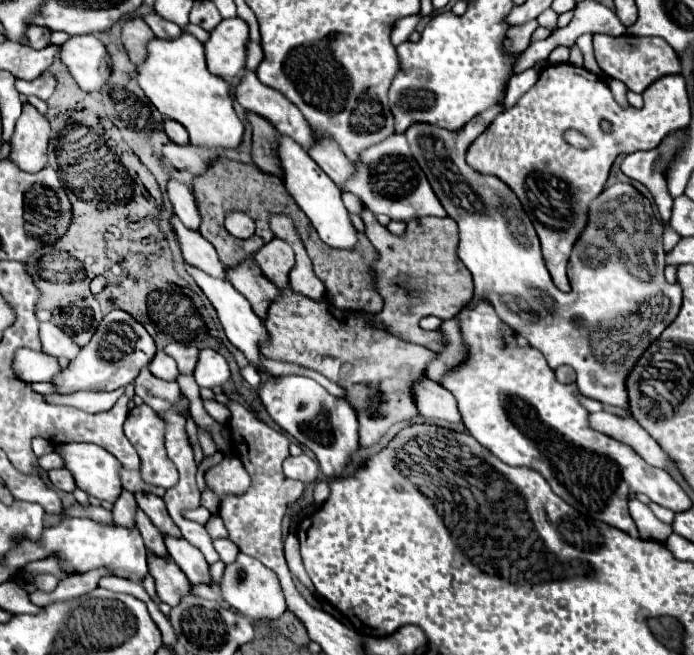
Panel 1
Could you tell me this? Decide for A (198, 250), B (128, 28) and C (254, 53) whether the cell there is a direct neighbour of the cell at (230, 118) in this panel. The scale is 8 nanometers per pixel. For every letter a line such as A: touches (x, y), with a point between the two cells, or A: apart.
A: apart
B: touches (145, 50)
C: apart

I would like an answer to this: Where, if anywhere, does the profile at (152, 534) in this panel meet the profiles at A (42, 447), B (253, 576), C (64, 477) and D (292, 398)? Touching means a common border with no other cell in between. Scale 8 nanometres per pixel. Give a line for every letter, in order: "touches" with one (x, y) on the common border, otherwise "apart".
A: apart
B: apart
C: apart
D: apart

